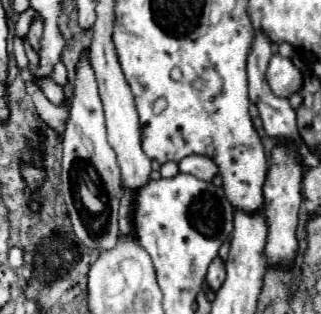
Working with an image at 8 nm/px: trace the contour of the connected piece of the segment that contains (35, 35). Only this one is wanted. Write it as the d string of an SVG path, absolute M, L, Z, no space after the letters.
M37 19L33 25L31 25L31 29L29 29L29 43L31 43L31 47L35 49L35 51L39 51L39 41L41 41L41 35L43 35L43 23Z

